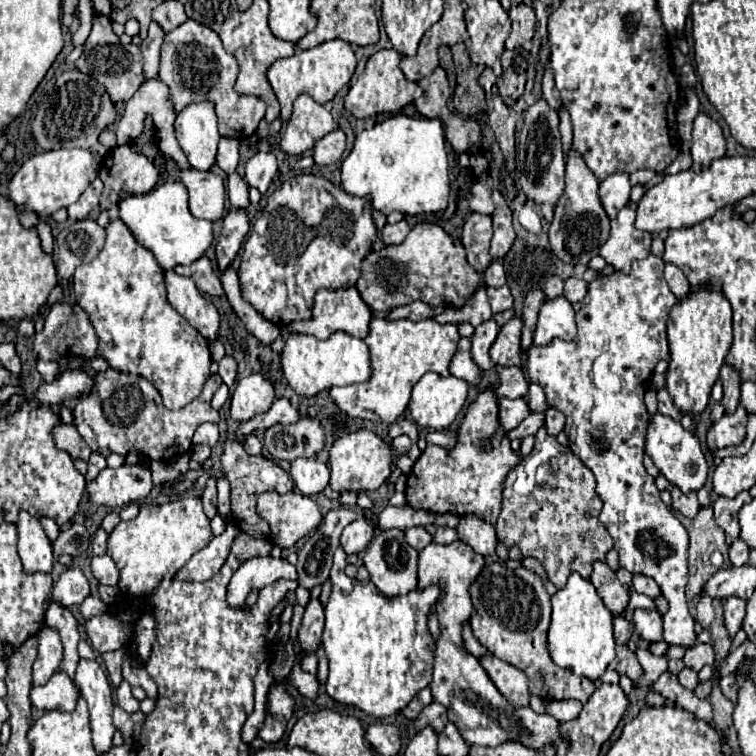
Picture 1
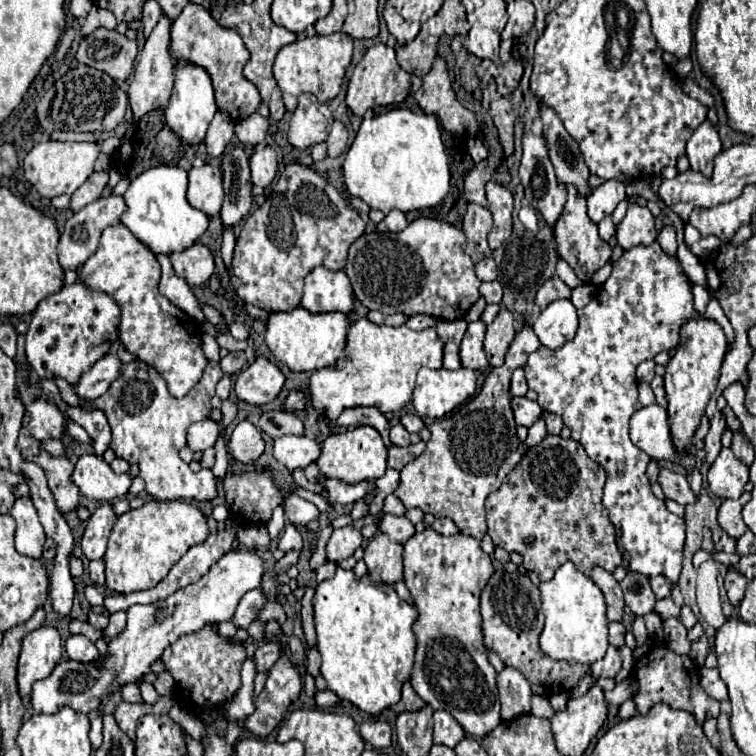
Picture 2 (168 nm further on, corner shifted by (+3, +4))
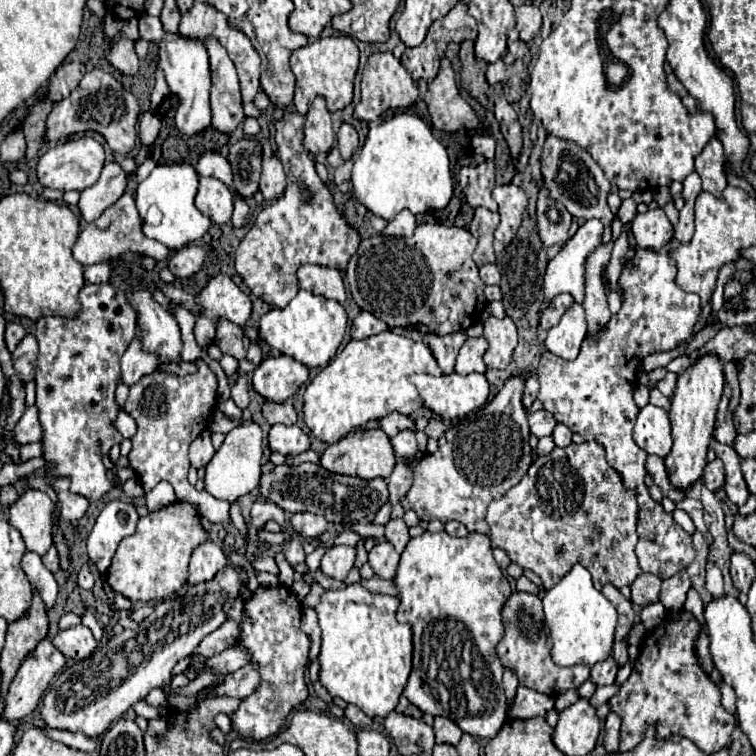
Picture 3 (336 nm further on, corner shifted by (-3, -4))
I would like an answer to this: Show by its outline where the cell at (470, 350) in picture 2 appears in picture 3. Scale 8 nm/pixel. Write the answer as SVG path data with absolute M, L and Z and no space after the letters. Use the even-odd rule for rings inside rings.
M476 337L476 339L466 339L466 343L462 345L458 357L456 357L456 367L454 371L460 375L468 375L468 373L484 373L486 365L482 361L482 355L486 351L488 343L484 337Z

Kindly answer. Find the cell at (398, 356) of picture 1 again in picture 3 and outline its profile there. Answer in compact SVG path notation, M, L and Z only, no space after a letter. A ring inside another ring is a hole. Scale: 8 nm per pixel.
M382 331L360 341L352 339L344 351L330 359L330 363L306 387L302 409L304 423L314 437L332 445L350 431L370 421L378 421L394 411L412 415L422 407L420 395L410 381L410 375L414 373L442 375L432 351L424 343L392 331Z

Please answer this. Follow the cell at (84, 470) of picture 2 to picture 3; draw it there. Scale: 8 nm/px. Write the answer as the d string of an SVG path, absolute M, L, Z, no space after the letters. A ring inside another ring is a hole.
M84 285L82 291L80 291L80 305L82 305L82 311L76 319L64 319L64 317L42 317L38 319L36 323L36 339L38 339L38 345L40 345L40 353L38 353L38 367L36 367L36 407L38 407L38 419L40 419L40 425L42 425L42 459L46 461L46 477L52 479L52 477L68 477L70 479L70 491L72 493L78 493L78 495L84 495L86 499L94 501L94 499L100 499L104 493L110 491L110 487L114 487L114 483L110 481L108 477L108 471L102 463L102 457L104 453L110 449L110 445L106 447L106 439L122 439L120 431L114 427L114 421L116 421L116 415L120 413L120 407L116 403L116 387L118 387L118 375L120 375L120 357L124 355L126 347L130 345L130 341L136 337L136 311L132 309L132 305L128 303L126 299L126 291L116 287L116 285Z

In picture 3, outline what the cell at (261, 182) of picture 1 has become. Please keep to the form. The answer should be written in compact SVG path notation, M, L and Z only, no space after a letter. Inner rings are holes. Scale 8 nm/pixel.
M274 155L272 159L262 163L262 179L260 179L260 191L266 201L276 199L286 189L286 173L280 163L280 159Z

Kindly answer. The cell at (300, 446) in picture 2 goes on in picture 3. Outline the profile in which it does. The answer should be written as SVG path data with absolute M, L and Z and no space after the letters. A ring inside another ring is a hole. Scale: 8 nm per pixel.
M276 423L268 431L268 445L272 451L280 455L290 455L290 453L302 453L310 449L310 439L302 433L298 425Z

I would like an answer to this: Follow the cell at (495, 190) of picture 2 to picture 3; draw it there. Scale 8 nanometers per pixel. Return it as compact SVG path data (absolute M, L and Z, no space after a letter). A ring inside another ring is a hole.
M514 183L496 185L494 191L492 191L492 197L500 207L500 211L498 211L500 213L500 223L496 227L494 237L502 245L508 245L514 239L514 235L516 235L516 231L520 227L522 213L526 209L528 197L526 197L524 189L514 185Z

